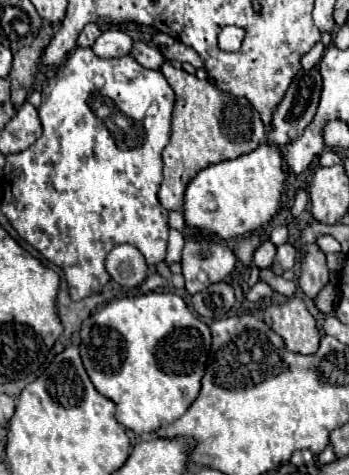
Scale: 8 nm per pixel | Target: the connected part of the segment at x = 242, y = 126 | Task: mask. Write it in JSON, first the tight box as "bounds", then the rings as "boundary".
{"bounds":[159,57,265,211],"boundary":[[[167,57],[161,65],[161,73],[175,91],[175,109],[171,121],[171,139],[161,153],[163,183],[159,187],[159,203],[169,211],[179,211],[187,183],[207,165],[237,159],[239,155],[255,151],[259,143],[263,143],[265,125],[247,99],[223,93],[211,81],[201,81],[195,75],[173,67]]]}

